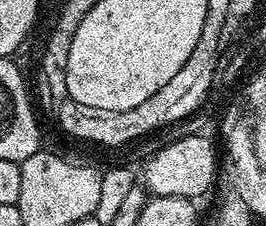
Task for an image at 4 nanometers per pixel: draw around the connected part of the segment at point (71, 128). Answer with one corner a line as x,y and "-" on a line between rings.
193,45
193,53
189,53
189,61
185,61
185,65
181,65
181,69
177,69
177,73
173,73
173,77
169,77
169,81
165,81
165,85
161,85
161,89
157,89
157,93
153,93
149,101
141,101
141,105
128,111
93,109
89,105
81,105
77,101
66,98
58,104
59,127
65,134
72,135
75,139
84,139
87,143
100,143
103,147
119,147
122,143
133,142
134,139
142,140
163,127
160,119
163,119
164,112
181,95
184,95
184,92
187,92
191,84
195,83
207,61
205,49
197,49
197,45

